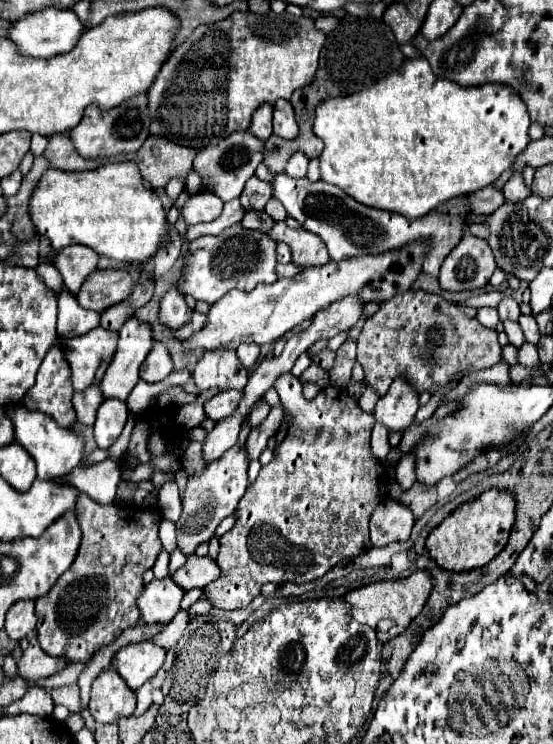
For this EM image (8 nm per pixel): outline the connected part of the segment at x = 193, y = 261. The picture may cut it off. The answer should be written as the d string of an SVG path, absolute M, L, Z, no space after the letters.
M232 225L220 235L200 237L188 245L182 265L182 295L192 295L196 301L216 303L232 289L252 291L256 285L276 281L276 241L262 231L250 231L242 225Z

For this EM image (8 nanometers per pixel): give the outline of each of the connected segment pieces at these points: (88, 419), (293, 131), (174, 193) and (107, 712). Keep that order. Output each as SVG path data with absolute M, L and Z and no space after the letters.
M96 385L78 391L72 395L72 405L76 411L76 419L84 425L92 425L96 419L96 409L100 407L100 403L104 401L102 393L96 389Z
M280 99L274 103L274 135L282 139L294 139L298 135L298 125L290 101Z
M173 178L167 183L165 187L165 192L171 199L176 200L184 190L184 186L184 181L177 178Z
M106 669L92 683L90 715L96 723L114 723L120 717L130 717L136 709L136 697L120 679L116 669Z

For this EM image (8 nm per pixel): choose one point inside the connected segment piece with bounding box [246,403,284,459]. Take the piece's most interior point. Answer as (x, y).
(259, 436)

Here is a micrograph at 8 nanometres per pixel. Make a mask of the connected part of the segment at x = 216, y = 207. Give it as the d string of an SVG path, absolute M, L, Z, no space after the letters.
M200 193L200 195L190 197L180 209L180 213L188 225L208 223L208 221L214 221L222 213L222 205L224 203L216 195Z

